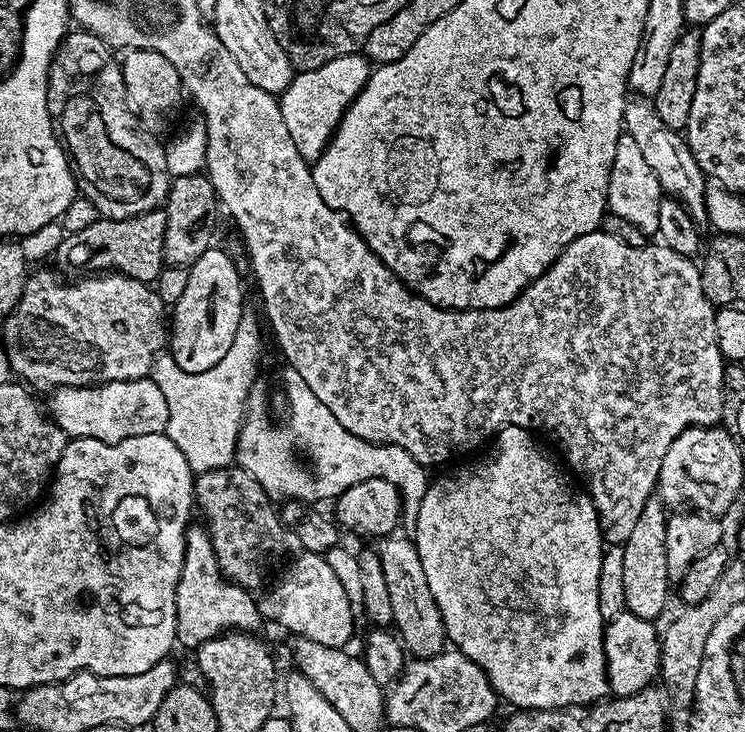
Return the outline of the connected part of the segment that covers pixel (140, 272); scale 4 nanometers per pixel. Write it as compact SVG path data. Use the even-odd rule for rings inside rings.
M163 210L143 212L141 216L131 216L125 220L101 218L94 222L94 226L86 226L86 230L65 235L54 253L55 267L61 273L73 268L80 272L76 274L119 274L151 285L159 276L161 268L165 267L165 234L166 214Z

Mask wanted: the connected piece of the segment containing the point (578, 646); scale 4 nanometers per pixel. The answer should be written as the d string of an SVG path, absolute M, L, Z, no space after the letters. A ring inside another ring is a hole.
M511 424L500 429L494 437L496 449L489 456L481 458L477 464L456 468L445 476L429 483L426 494L414 514L416 536L414 543L422 570L426 573L426 586L434 594L434 602L444 623L444 635L452 640L462 654L469 656L488 676L501 701L509 700L516 710L535 710L538 708L571 708L575 704L591 706L603 701L609 695L608 663L604 653L604 626L602 610L598 606L598 574L602 570L604 557L604 537L600 535L600 516L587 491L576 489L577 481L573 473L559 459L551 460L540 449L533 433L526 428Z

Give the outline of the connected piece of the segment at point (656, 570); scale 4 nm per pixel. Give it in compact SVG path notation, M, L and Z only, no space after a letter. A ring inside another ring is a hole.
M658 496L648 499L638 516L638 523L623 550L623 582L625 583L625 609L636 617L657 621L666 608L672 577L666 557L666 526L668 510Z

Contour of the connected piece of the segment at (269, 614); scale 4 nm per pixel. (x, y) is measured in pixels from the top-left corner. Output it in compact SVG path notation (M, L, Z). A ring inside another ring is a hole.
M305 551L284 572L284 577L258 601L265 621L277 620L292 636L308 638L323 646L343 649L352 636L353 601L349 600L338 574L330 570L328 560L318 553Z

